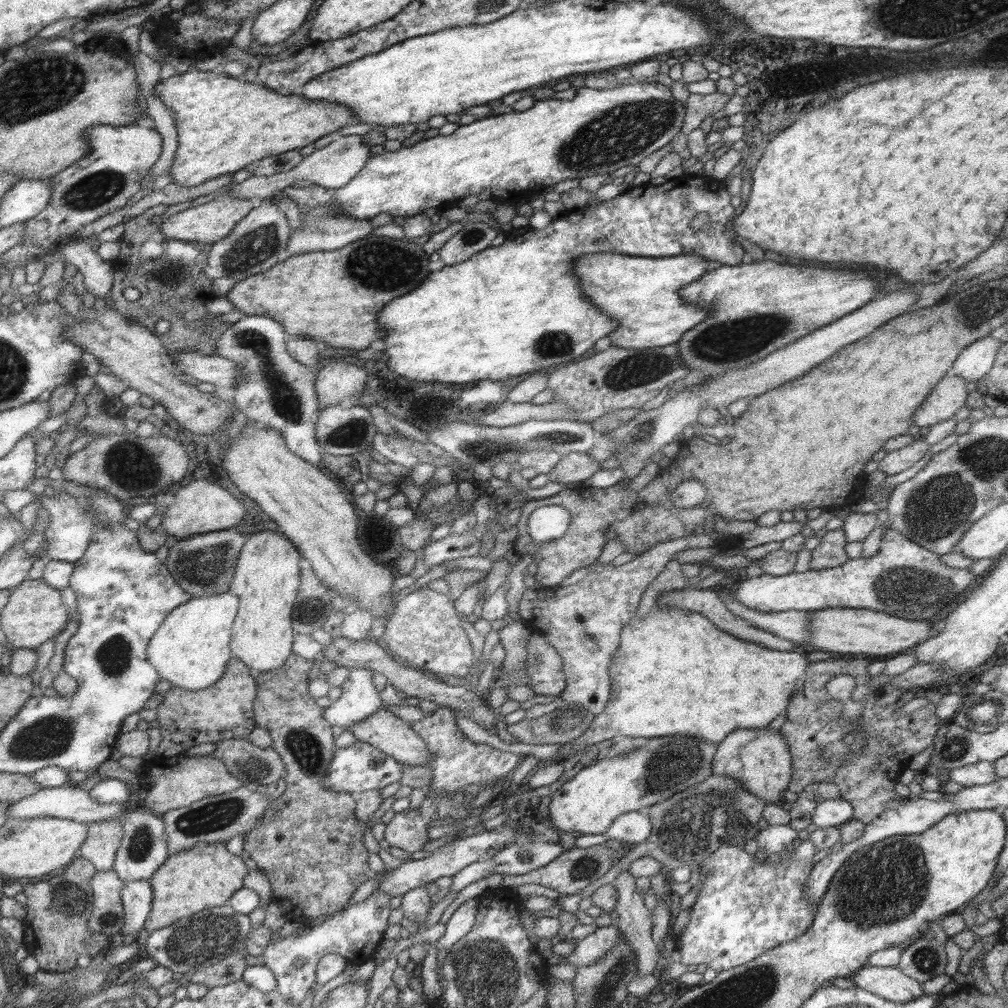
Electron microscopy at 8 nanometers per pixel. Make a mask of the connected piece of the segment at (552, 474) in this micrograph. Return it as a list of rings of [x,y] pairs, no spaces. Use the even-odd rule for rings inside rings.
[[[569,452],[560,455],[559,462],[546,474],[550,482],[580,486],[600,469],[600,463],[586,452]]]

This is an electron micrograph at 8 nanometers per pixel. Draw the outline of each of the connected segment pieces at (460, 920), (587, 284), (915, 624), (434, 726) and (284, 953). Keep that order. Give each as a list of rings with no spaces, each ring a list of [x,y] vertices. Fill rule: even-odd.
[[[476,897],[461,903],[444,924],[444,933],[436,940],[434,947],[437,950],[443,949],[446,952],[453,943],[456,943],[464,934],[470,931],[477,913]]]
[[[585,254],[573,262],[575,276],[579,278],[579,288],[583,296],[593,302],[605,316],[617,322],[617,328],[607,334],[610,347],[623,349],[642,350],[675,344],[679,338],[693,328],[697,322],[705,318],[708,308],[699,308],[694,304],[683,302],[678,295],[678,290],[699,278],[699,274],[707,272],[707,260],[697,255],[679,255],[679,257],[649,258],[641,256],[627,256],[625,254]]]
[[[827,608],[812,611],[808,627],[810,638],[807,643],[816,646],[819,650],[837,655],[865,654],[870,659],[903,652],[937,633],[933,624],[924,619],[912,621],[883,612],[855,608]]]
[[[441,707],[410,724],[410,728],[421,736],[427,750],[433,754],[431,763],[427,765],[432,772],[432,783],[425,790],[438,790],[459,794],[465,785],[473,783],[489,784],[501,778],[505,773],[512,773],[519,766],[523,757],[509,752],[495,750],[485,744],[475,744],[455,724],[457,713],[448,707]]]
[[[380,890],[373,892],[363,901],[345,906],[343,909],[329,915],[323,923],[311,926],[298,934],[269,941],[260,954],[260,964],[273,973],[276,989],[286,998],[288,1003],[299,1004],[307,991],[313,986],[317,962],[326,954],[338,954],[345,958],[350,965],[361,965],[371,959],[383,939],[383,931],[389,925],[387,896]]]

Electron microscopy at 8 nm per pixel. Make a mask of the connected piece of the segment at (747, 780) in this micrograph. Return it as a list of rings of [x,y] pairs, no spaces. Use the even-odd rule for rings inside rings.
[[[768,729],[735,730],[719,743],[711,760],[711,775],[734,778],[749,794],[766,804],[784,804],[783,791],[792,772],[789,747],[783,734]]]

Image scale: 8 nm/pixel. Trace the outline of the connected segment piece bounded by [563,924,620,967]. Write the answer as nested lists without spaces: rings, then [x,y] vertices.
[[[610,924],[604,927],[597,927],[587,937],[575,941],[574,950],[567,957],[563,957],[564,964],[575,965],[575,967],[587,967],[618,942],[620,930],[618,925]]]

